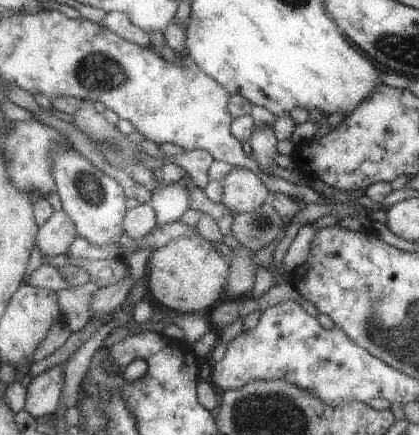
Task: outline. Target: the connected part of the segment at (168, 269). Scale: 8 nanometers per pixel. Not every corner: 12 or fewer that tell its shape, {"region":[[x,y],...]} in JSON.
{"region":[[194,232],[155,248],[144,279],[175,314],[218,303],[229,258]]}

